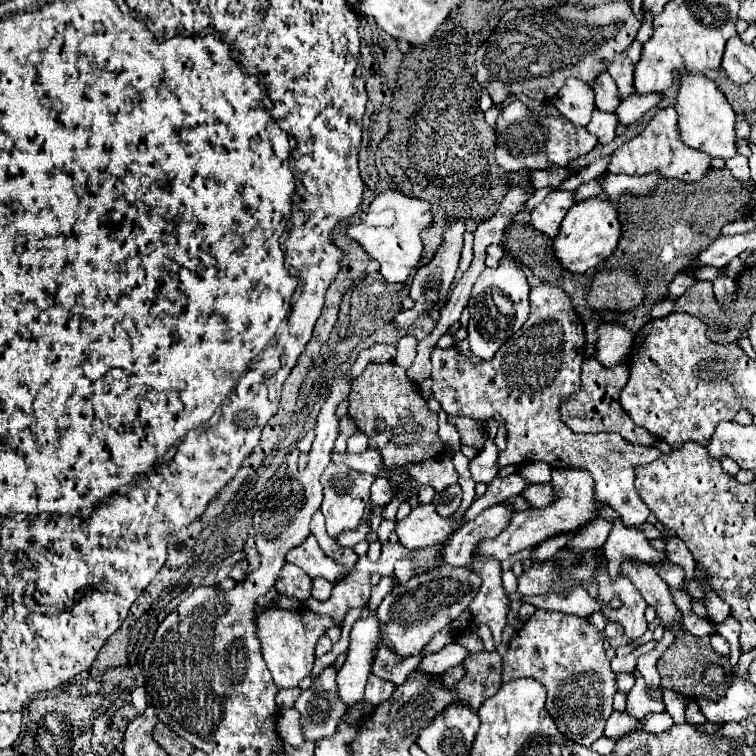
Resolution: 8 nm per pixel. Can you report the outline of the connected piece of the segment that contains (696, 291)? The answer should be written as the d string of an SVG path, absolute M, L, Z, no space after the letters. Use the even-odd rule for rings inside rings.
M711 282L693 284L693 288L689 288L689 292L685 292L685 296L679 296L675 304L677 304L677 308L673 308L675 312L695 314L705 324L717 326L717 324L727 322L725 312L713 294Z

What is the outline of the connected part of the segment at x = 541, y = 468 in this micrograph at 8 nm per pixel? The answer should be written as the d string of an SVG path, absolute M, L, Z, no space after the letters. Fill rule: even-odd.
M527 462L519 470L521 476L525 476L531 484L543 484L551 480L551 466L545 462Z

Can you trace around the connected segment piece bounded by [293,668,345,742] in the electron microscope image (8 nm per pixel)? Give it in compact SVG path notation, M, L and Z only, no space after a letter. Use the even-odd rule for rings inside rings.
M325 668L311 686L315 694L301 694L293 706L301 714L301 730L305 742L333 736L345 712L345 704L337 696L335 676L337 672L333 668Z

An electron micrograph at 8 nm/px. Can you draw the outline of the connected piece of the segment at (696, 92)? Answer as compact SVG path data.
M685 70L679 72L679 90L677 90L677 102L675 110L679 114L679 136L683 144L687 144L693 150L707 152L709 156L719 158L731 158L737 154L735 148L735 112L731 104L727 102L721 88L709 80L707 76L689 74Z

